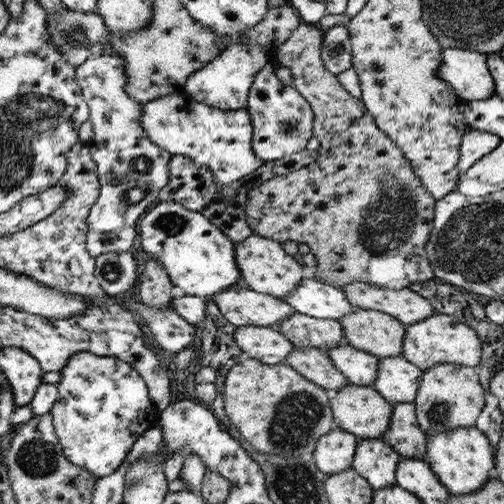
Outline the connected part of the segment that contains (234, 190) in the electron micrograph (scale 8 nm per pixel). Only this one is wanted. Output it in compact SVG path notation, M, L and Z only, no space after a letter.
M317 138L310 140L310 148L305 151L295 153L291 156L284 156L281 160L263 162L260 168L246 174L246 176L236 180L233 184L227 186L218 186L214 174L210 172L208 166L199 165L190 158L181 155L174 155L173 160L169 163L170 180L168 186L161 192L161 199L163 201L174 201L182 204L186 208L203 213L209 217L218 228L221 228L223 233L229 236L235 242L242 242L248 236L252 236L255 232L248 225L246 221L246 204L248 204L248 192L252 188L256 188L274 178L274 176L282 176L282 174L290 174L290 172L299 171L308 166L308 164L316 161L319 156L320 142Z

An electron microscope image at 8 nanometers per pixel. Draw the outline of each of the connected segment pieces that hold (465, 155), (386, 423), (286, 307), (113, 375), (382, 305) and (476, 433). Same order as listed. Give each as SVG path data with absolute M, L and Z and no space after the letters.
M470 130L466 132L461 143L460 172L466 172L480 158L495 150L502 139L499 136L484 132Z
M346 384L334 392L334 420L358 439L380 439L392 423L394 405L372 386Z
M237 284L214 297L218 308L237 327L264 326L275 328L288 316L296 313L293 305L268 293L253 289L238 289Z
M78 352L69 358L69 363L60 371L60 382L56 384L58 400L51 411L53 424L56 426L57 439L64 449L65 456L78 468L102 478L118 467L128 456L133 444L151 428L160 424L158 410L150 400L149 384L144 384L144 377L132 364L112 357L96 356L91 352Z
M354 282L342 287L354 307L374 309L397 317L403 325L420 323L437 312L434 303L409 290L384 289L366 282Z
M476 426L456 428L440 434L430 434L428 463L451 494L472 494L481 491L490 478L495 476L496 456L493 444Z

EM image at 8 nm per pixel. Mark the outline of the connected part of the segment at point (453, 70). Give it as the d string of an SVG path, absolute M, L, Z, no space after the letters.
M444 48L442 59L444 62L442 62L442 68L440 68L440 76L448 81L466 101L488 100L488 98L494 96L496 82L489 72L488 54L466 51L460 48Z

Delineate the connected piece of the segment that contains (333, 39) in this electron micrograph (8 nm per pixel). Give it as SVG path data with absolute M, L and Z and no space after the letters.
M334 26L326 31L326 40L321 48L325 68L334 77L349 70L352 64L352 48L346 27Z

